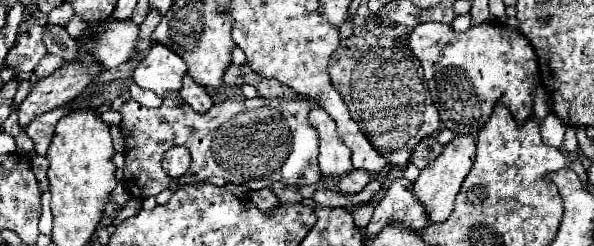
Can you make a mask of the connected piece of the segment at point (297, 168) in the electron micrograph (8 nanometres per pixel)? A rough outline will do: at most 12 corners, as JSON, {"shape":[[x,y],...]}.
{"shape":[[178,92],[122,106],[124,186],[222,176],[250,190],[316,184],[306,98],[230,96],[206,114]]}

